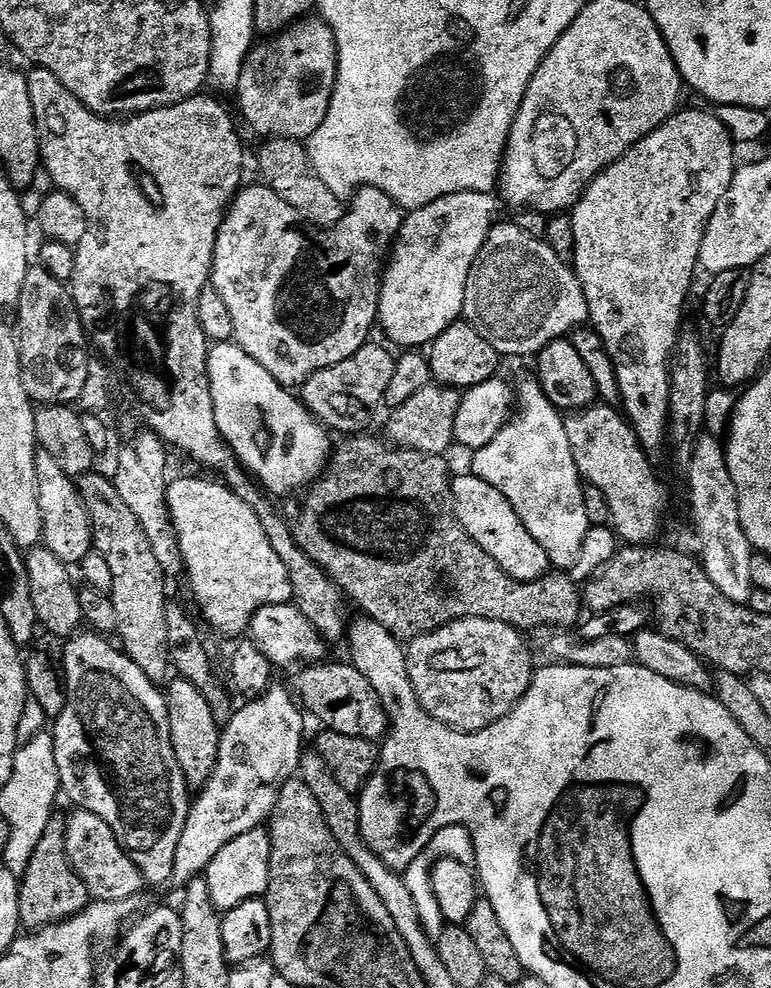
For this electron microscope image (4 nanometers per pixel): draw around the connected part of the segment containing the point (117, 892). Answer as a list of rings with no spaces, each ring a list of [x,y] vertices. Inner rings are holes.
[[[83,810],[73,811],[73,816],[67,817],[65,823],[66,854],[68,861],[72,863],[73,870],[82,878],[86,886],[89,897],[92,900],[101,900],[102,902],[122,902],[122,898],[141,895],[145,891],[144,876],[138,870],[138,866],[132,861],[131,852],[126,851],[118,842],[114,830],[98,818],[98,814],[90,814]]]

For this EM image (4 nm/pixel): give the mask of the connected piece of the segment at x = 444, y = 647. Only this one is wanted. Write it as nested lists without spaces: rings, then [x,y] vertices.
[[[468,617],[467,620],[451,620],[440,628],[417,636],[407,645],[408,682],[418,702],[438,722],[460,732],[477,732],[498,722],[526,694],[534,675],[532,656],[524,645],[517,629],[508,624]]]

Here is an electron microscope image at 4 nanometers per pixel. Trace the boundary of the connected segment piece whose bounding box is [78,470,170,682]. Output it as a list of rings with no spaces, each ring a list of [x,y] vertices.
[[[93,470],[79,477],[78,487],[92,523],[93,549],[102,554],[102,558],[106,558],[110,565],[110,574],[114,577],[110,598],[118,617],[115,635],[120,636],[122,650],[134,661],[138,670],[146,674],[146,678],[153,682],[164,679],[167,681],[170,676],[170,661],[166,638],[166,610],[170,597],[168,588],[164,585],[166,577],[162,566],[158,566],[154,549],[150,547],[150,538],[146,538],[146,530],[138,526],[138,518],[134,518],[130,506],[126,506],[122,494],[118,494],[115,483],[98,473],[99,471]]]

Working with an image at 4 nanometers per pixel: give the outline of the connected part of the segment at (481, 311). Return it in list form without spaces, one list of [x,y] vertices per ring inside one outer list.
[[[515,222],[493,223],[490,234],[466,278],[463,319],[494,346],[501,357],[535,357],[552,340],[567,337],[588,320],[586,294],[575,271],[539,236],[526,234]]]

